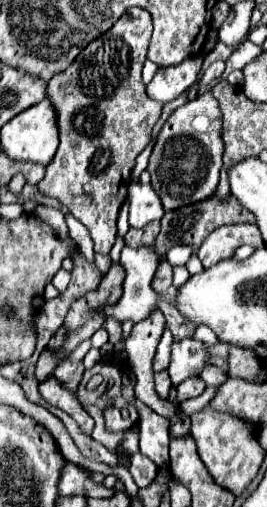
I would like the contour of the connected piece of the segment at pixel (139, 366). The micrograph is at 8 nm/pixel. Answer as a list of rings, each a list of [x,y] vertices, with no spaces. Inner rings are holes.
[[[158,307],[148,315],[148,319],[140,321],[134,325],[130,335],[124,341],[126,353],[128,353],[128,363],[132,367],[132,373],[136,377],[134,393],[136,397],[148,405],[154,413],[170,419],[176,415],[176,407],[172,405],[170,399],[160,399],[158,393],[154,391],[154,371],[152,371],[152,359],[158,347],[158,341],[164,333],[166,319]]]

